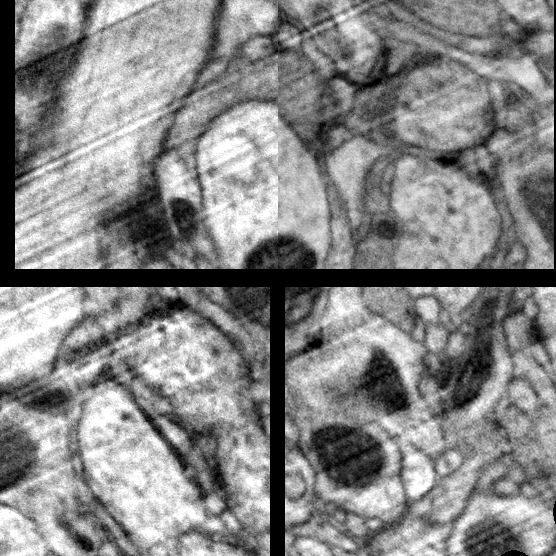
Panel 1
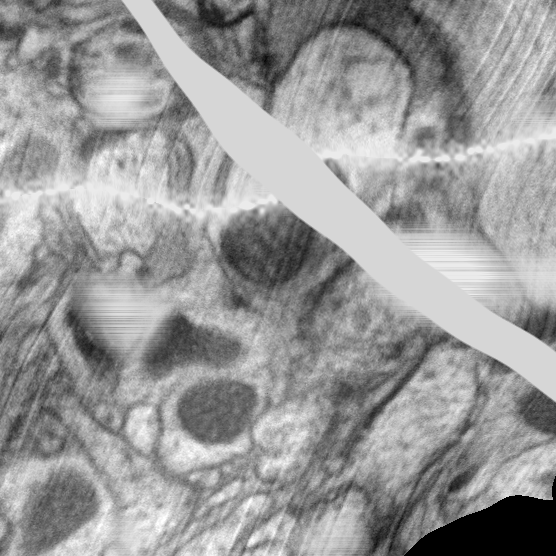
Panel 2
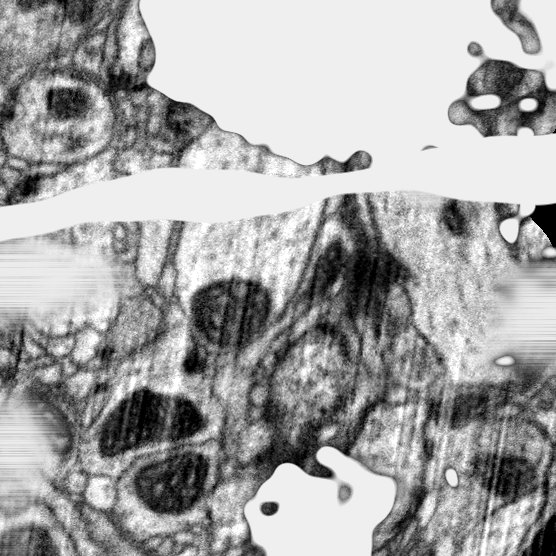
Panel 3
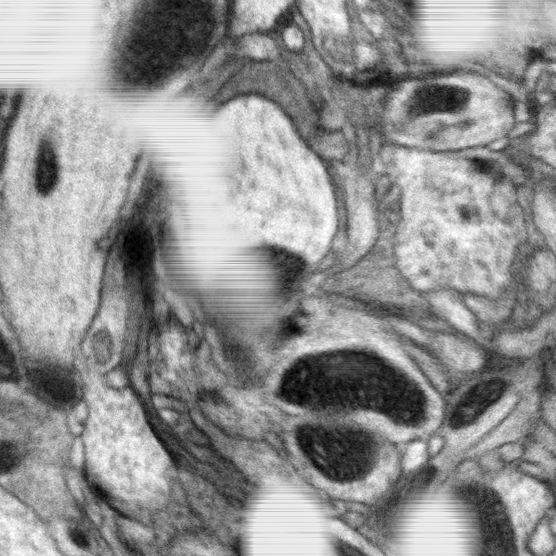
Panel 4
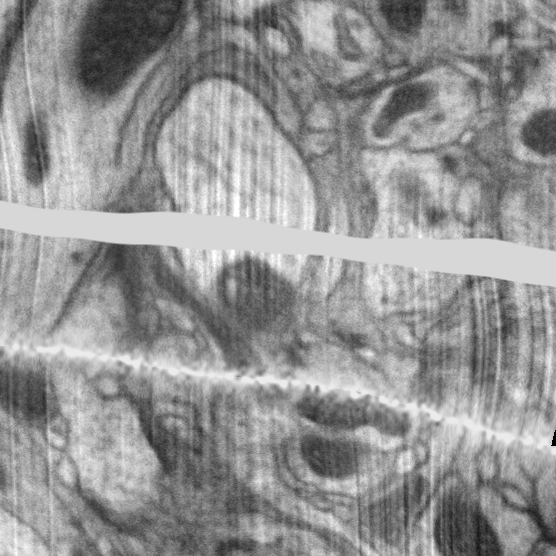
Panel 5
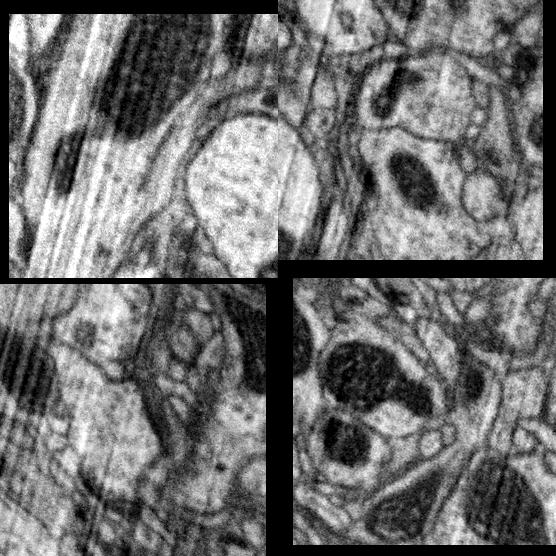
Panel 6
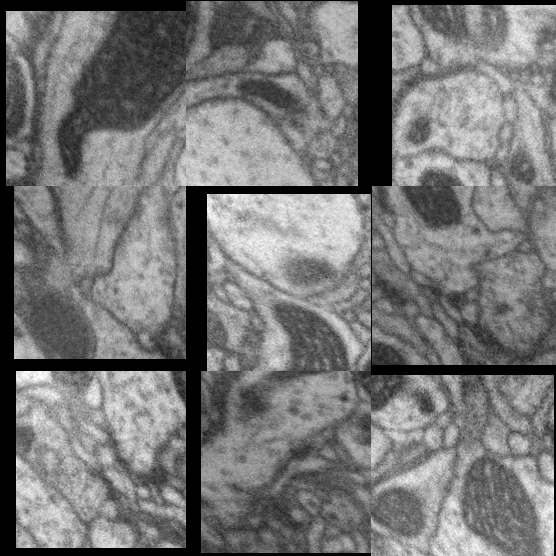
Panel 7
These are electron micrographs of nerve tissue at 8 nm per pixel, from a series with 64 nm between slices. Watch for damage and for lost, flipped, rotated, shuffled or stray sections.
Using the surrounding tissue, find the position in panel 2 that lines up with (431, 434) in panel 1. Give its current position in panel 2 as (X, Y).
(126, 386)

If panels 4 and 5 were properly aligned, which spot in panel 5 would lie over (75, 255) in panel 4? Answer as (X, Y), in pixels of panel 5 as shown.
(49, 268)

